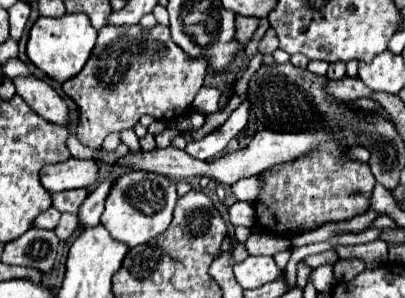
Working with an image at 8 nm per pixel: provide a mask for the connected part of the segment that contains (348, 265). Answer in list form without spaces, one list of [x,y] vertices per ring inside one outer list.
[[[340,260],[334,266],[334,278],[338,282],[348,282],[348,280],[356,278],[362,270],[364,270],[364,262],[360,262],[360,260]]]

